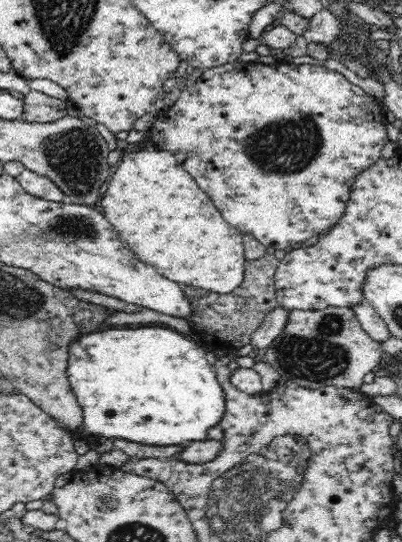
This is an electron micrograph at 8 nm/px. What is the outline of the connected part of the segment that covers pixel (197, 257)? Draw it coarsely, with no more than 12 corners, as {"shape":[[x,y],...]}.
{"shape":[[174,153],[126,154],[107,220],[163,278],[244,281],[243,235]]}

